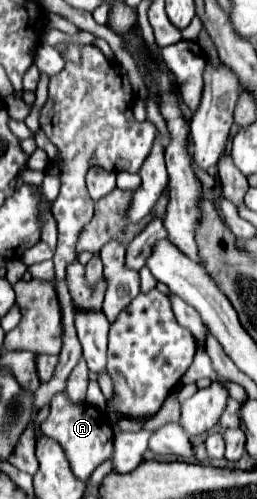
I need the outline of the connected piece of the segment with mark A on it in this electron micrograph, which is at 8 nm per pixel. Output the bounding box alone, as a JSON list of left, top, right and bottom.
[42,392,114,482]

